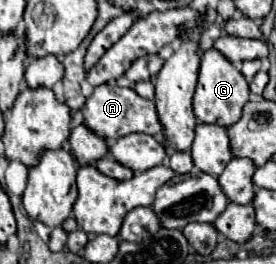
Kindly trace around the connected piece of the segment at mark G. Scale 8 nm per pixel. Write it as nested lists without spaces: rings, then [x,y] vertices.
[[[209,48],[203,54],[201,70],[199,70],[199,82],[195,90],[193,100],[193,112],[195,116],[205,124],[219,124],[219,126],[231,126],[239,120],[241,110],[245,102],[249,100],[250,90],[245,76],[215,48]]]

